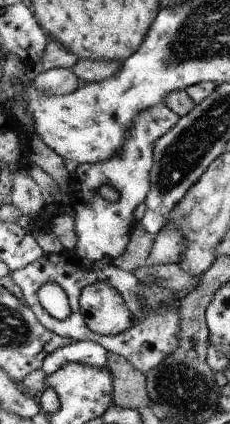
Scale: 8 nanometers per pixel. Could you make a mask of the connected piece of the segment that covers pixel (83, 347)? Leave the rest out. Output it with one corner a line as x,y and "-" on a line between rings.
79,341
59,348
50,354
43,365
46,375
53,375
61,371
69,363
79,362
91,367
105,367
109,361
108,351
98,343
92,341

